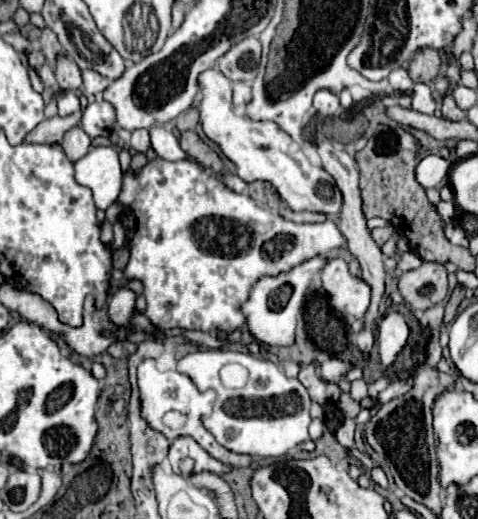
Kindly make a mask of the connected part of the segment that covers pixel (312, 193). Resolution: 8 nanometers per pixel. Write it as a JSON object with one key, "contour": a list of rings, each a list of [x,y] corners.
{"contour":[[[206,69],[198,75],[200,85],[200,123],[204,135],[214,141],[224,157],[236,165],[236,175],[246,183],[266,181],[270,183],[280,199],[292,211],[326,211],[328,215],[338,215],[342,207],[342,195],[324,167],[312,165],[308,157],[294,145],[294,139],[286,135],[272,121],[254,121],[248,115],[238,115],[232,105],[232,81],[222,75],[222,71]]]}

